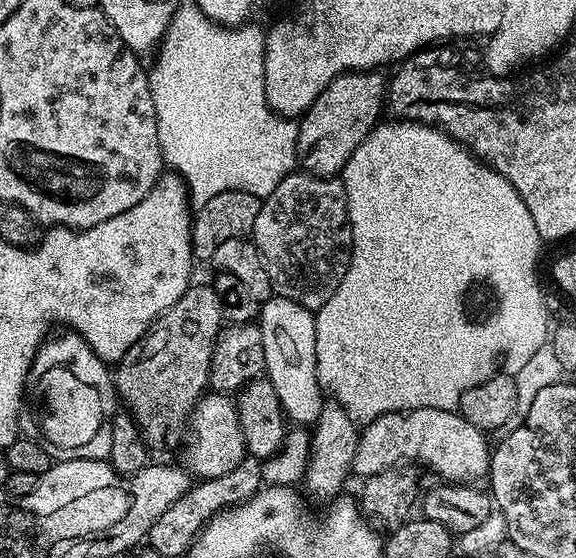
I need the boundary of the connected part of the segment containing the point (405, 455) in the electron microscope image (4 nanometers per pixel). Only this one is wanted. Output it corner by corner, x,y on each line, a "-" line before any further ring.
412,409
384,413
361,428
352,471
355,476
369,477
399,466
403,461
410,465
423,463
443,475
443,480
466,485
489,472
492,447
486,444
486,439
487,436
458,411

